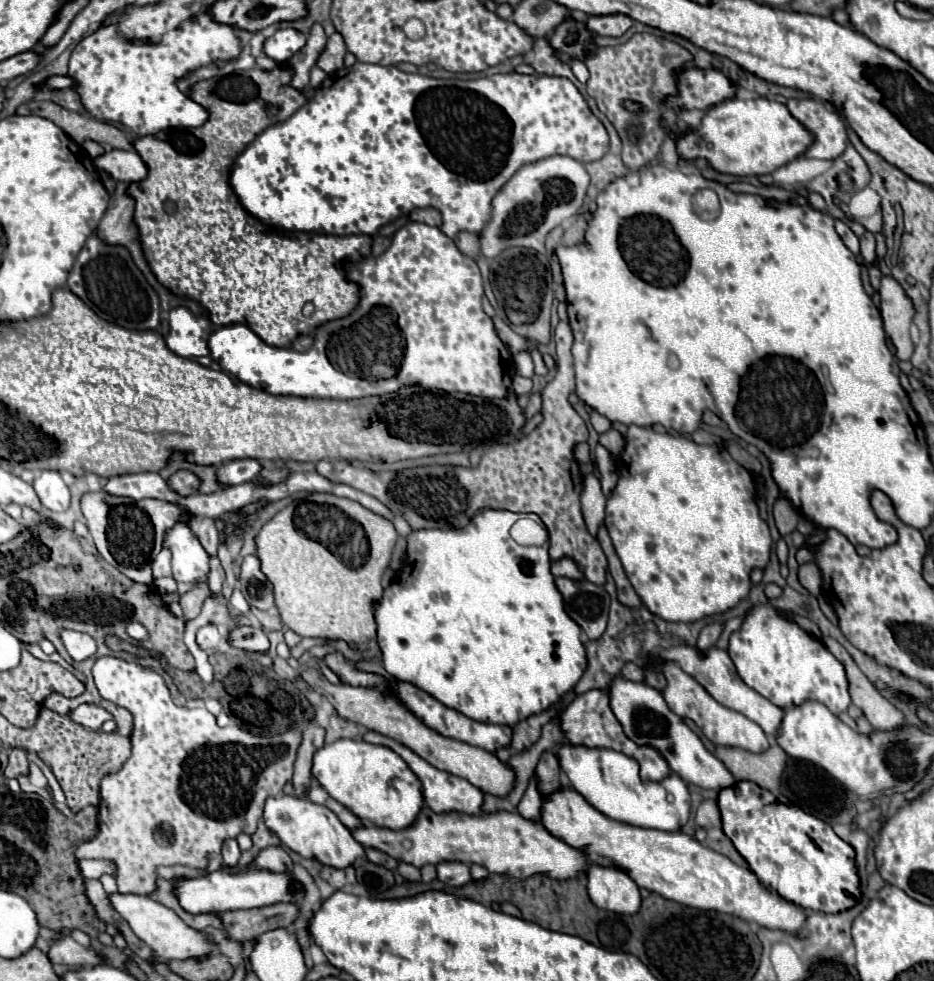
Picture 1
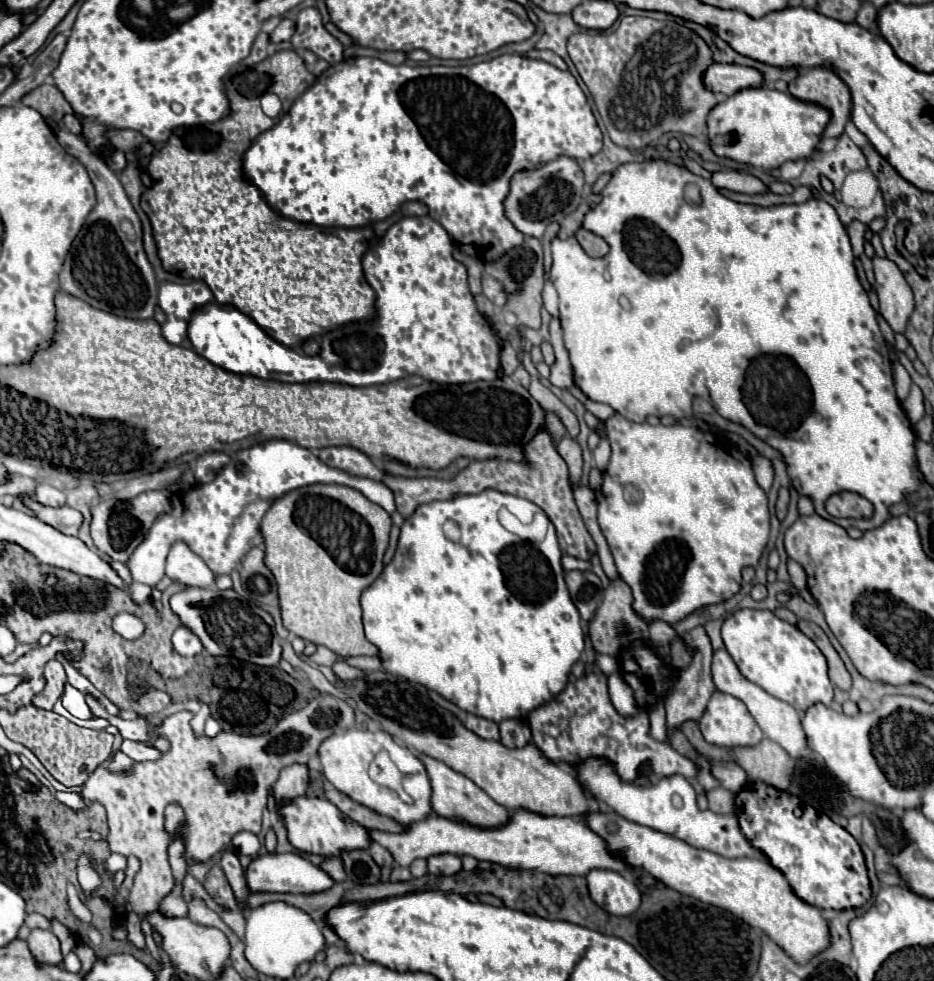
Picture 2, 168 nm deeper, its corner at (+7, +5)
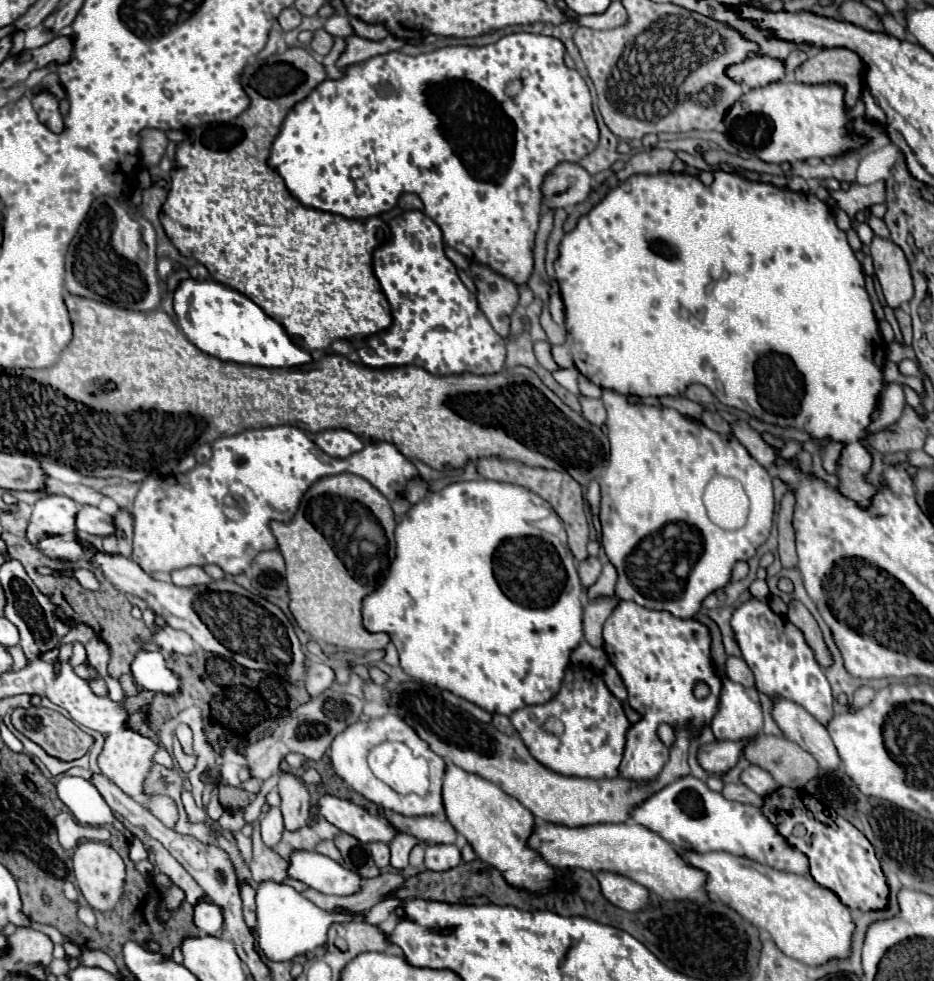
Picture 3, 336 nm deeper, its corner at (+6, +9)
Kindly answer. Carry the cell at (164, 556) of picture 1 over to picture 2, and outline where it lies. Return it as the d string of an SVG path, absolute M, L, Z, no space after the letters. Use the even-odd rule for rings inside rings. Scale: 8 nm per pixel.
M273 439L261 445L239 449L229 455L231 455L229 465L225 465L217 473L215 481L207 485L193 485L187 491L177 491L171 495L171 501L173 501L171 513L155 519L147 539L135 549L135 553L127 563L133 581L155 587L163 579L165 557L171 545L175 541L187 541L187 529L189 529L189 547L207 563L207 567L215 575L223 575L223 573L229 575L235 569L237 561L241 561L243 555L249 551L251 539L255 541L255 545L263 543L259 525L267 507L271 507L271 503L281 495L285 495L287 491L303 485L313 485L313 483L345 485L361 491L369 501L377 503L387 513L395 511L393 493L383 483L353 477L353 475L347 475L345 471L333 469L321 463L309 449L303 449L297 443ZM239 467L245 467L245 471L241 473Z

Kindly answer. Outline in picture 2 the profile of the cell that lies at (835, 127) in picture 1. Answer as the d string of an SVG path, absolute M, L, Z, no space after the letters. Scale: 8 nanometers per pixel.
M825 67L805 69L805 71L799 73L799 77L795 81L789 83L789 93L799 101L825 107L831 113L831 121L827 123L825 133L823 133L825 139L827 137L839 137L843 133L843 127L845 127L845 123L849 121L849 115L851 115L851 95L849 95L847 85L833 71L829 71Z

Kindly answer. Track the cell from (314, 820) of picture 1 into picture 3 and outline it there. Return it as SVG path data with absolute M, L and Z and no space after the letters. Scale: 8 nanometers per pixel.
M324 795L320 799L320 817L364 843L390 843L398 835L396 827L392 827L384 815L374 815L356 803L334 795Z

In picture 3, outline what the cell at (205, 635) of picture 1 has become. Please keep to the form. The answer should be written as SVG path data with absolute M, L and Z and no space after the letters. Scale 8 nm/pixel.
M168 625L156 629L152 633L152 643L156 643L160 647L160 651L164 653L178 653L178 655L190 655L194 653L194 641L188 633L184 631L176 631Z

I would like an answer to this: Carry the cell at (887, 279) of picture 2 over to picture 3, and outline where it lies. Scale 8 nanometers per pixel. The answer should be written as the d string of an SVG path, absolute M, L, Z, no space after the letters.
M874 235L870 249L874 271L878 275L886 303L892 309L908 303L914 295L914 285L904 251L900 251L900 247L896 247L896 243L890 239L882 239L878 235Z

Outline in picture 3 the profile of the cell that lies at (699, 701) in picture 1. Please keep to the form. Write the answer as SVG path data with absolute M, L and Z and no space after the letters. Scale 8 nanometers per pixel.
M724 681L720 709L710 723L716 739L750 739L762 731L762 707L756 689Z

